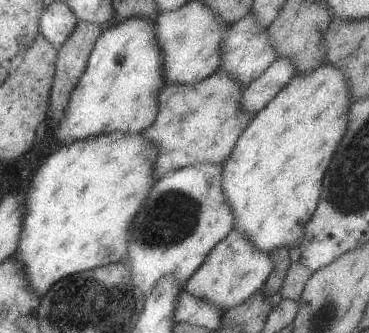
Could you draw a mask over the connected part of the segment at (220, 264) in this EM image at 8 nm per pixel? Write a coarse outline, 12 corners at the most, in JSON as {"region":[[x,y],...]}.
{"region":[[234,228],[184,290],[224,311],[274,269],[270,252]]}

